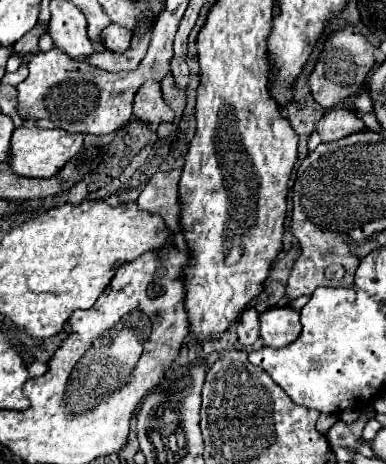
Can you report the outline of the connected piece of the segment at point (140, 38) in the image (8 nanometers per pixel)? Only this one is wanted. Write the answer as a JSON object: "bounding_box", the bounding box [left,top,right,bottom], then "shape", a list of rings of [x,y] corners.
{"bounding_box":[86,29,152,71],"shape":[[[152,29],[146,31],[144,35],[134,35],[134,43],[128,51],[124,53],[112,53],[112,51],[102,51],[90,55],[86,61],[104,69],[104,71],[132,71],[138,67],[142,57],[146,55],[148,43],[152,37]]]}

